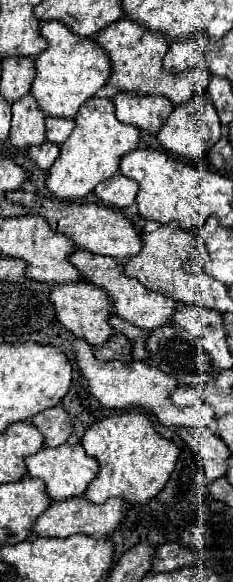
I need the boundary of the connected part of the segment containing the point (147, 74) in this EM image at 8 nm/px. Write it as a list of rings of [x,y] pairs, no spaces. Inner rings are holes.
[[[121,17],[119,21],[111,23],[109,27],[101,29],[97,35],[97,43],[109,51],[113,77],[109,85],[115,85],[121,91],[137,91],[143,95],[163,95],[173,105],[185,103],[189,97],[203,93],[209,89],[211,71],[207,67],[193,67],[179,73],[169,73],[163,69],[163,57],[169,49],[169,39],[163,33],[149,31],[133,19]]]

